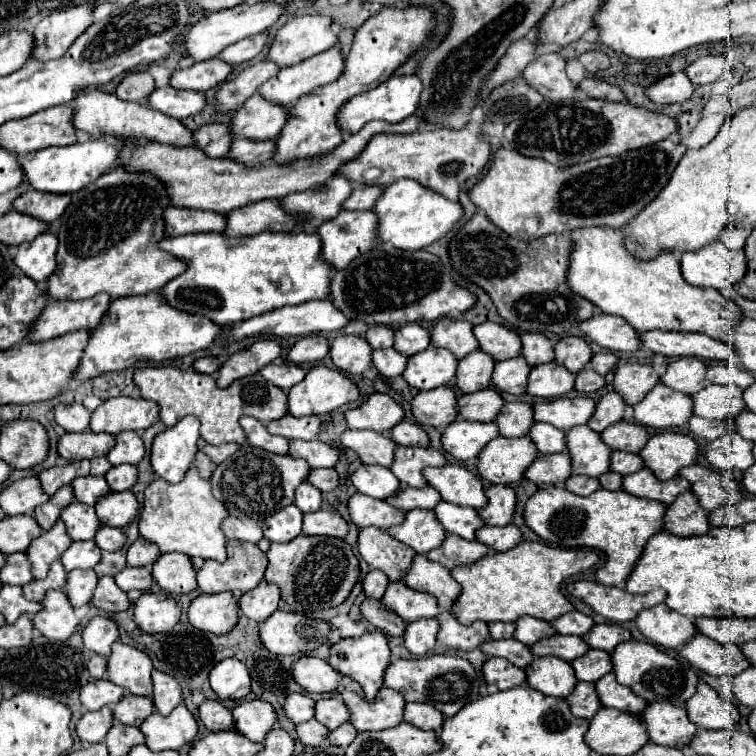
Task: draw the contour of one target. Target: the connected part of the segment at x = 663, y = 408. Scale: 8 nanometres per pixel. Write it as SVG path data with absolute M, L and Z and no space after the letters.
M659 383L633 409L635 421L643 427L675 429L683 427L693 415L693 401L689 395L677 393Z

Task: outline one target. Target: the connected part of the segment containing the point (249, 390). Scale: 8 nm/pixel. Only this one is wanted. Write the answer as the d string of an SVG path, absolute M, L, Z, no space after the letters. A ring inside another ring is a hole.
M141 367L135 369L133 375L135 387L141 391L143 399L155 401L159 405L159 419L171 427L185 415L195 415L201 421L201 439L205 439L209 445L221 445L221 443L245 443L243 429L239 427L241 415L277 415L277 417L255 417L263 423L269 423L271 419L279 419L287 415L287 395L283 389L275 387L273 383L265 381L259 373L237 379L227 389L219 389L215 385L213 375L203 375L195 371L181 371L177 367Z

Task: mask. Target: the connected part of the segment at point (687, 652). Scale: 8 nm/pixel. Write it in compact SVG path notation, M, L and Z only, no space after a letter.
M701 633L691 637L681 649L679 657L683 657L689 665L697 667L707 675L739 675L749 667L749 661L743 657L737 645L721 645Z

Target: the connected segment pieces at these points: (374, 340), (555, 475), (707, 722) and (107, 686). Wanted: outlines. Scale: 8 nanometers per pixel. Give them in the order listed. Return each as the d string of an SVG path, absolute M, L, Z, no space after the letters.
M371 327L367 331L367 343L373 347L373 349L383 349L383 347L391 347L393 345L393 329L389 327Z
M567 453L541 455L525 471L525 479L533 481L535 485L563 483L569 475L571 475L571 459Z
M699 683L695 695L685 703L689 719L701 729L721 729L721 725L737 725L739 711L723 701L707 683Z
M93 679L81 689L81 703L89 711L97 711L103 705L117 703L127 691L109 679Z

